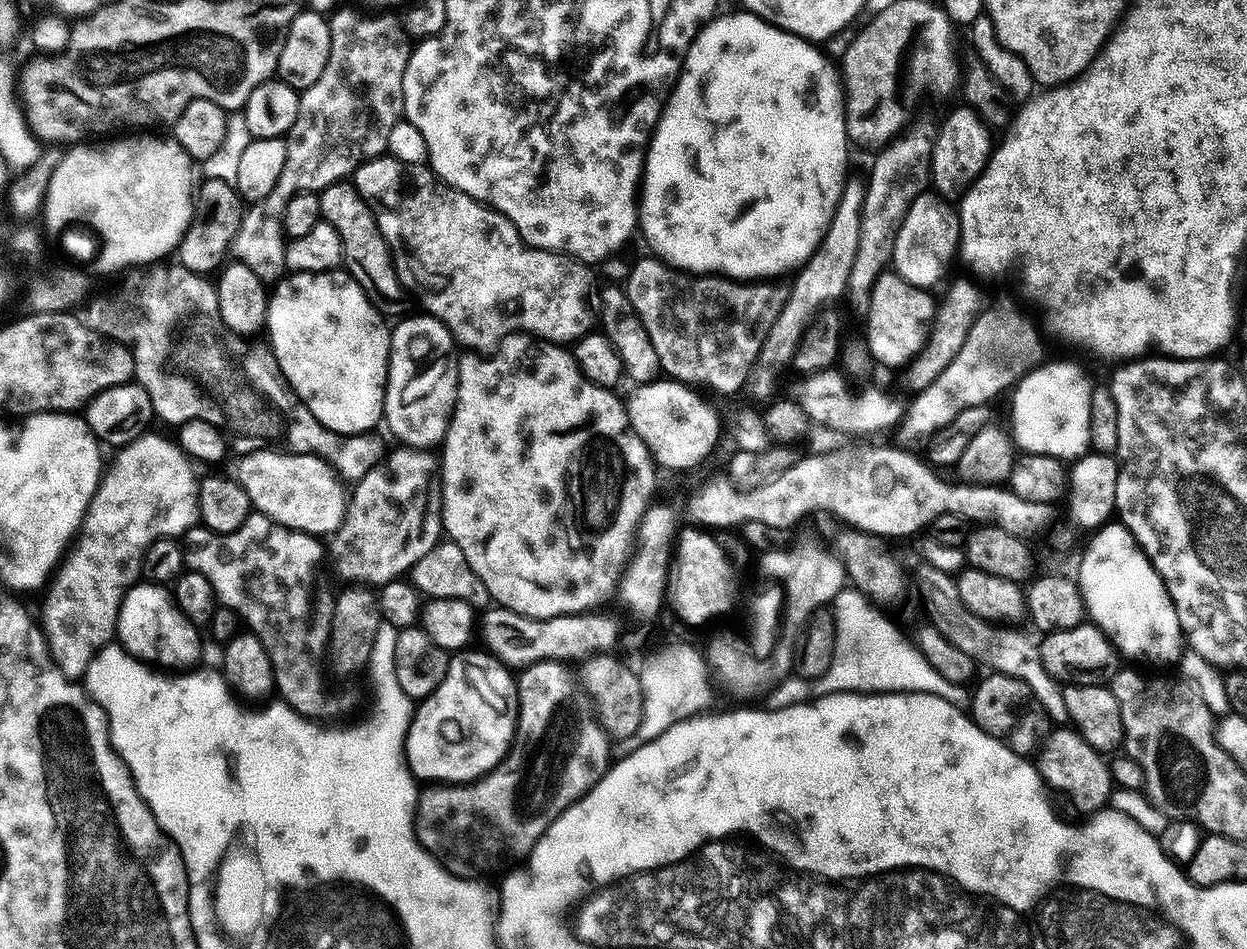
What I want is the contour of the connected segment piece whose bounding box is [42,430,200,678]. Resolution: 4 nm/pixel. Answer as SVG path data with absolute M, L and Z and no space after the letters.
M149 430L134 442L125 444L115 455L112 465L103 469L100 485L84 516L84 527L55 575L52 593L44 606L42 631L48 647L56 664L73 678L83 677L93 658L113 643L120 603L124 601L128 589L141 579L140 564L144 561L146 550L163 536L183 537L188 529L197 527L200 519L198 475L192 469L193 461L185 456L175 439L167 440L155 430Z

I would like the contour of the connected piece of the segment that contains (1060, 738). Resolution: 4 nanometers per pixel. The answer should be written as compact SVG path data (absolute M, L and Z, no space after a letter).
M1060 728L1049 731L1039 749L1038 767L1040 777L1049 789L1057 788L1072 799L1072 804L1084 814L1095 814L1109 803L1114 791L1109 761L1085 742L1079 732Z

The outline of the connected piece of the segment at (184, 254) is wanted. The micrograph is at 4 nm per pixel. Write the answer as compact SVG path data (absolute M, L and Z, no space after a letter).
M205 179L203 183L204 185L201 188L199 185L194 192L192 220L180 239L178 263L186 266L186 270L191 272L212 274L225 263L224 255L229 255L232 240L236 237L236 231L240 229L240 219L244 216L245 205L233 185L209 179Z

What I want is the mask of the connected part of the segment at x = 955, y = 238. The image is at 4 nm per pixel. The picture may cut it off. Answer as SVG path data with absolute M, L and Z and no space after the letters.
M928 192L921 193L907 211L895 238L892 268L897 276L916 288L933 287L946 262L957 253L960 243L959 215L943 199Z

